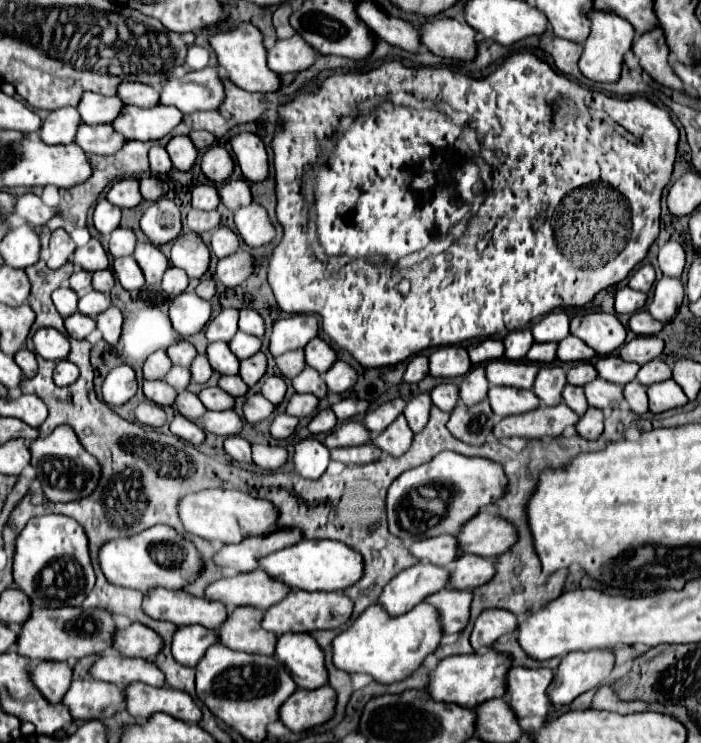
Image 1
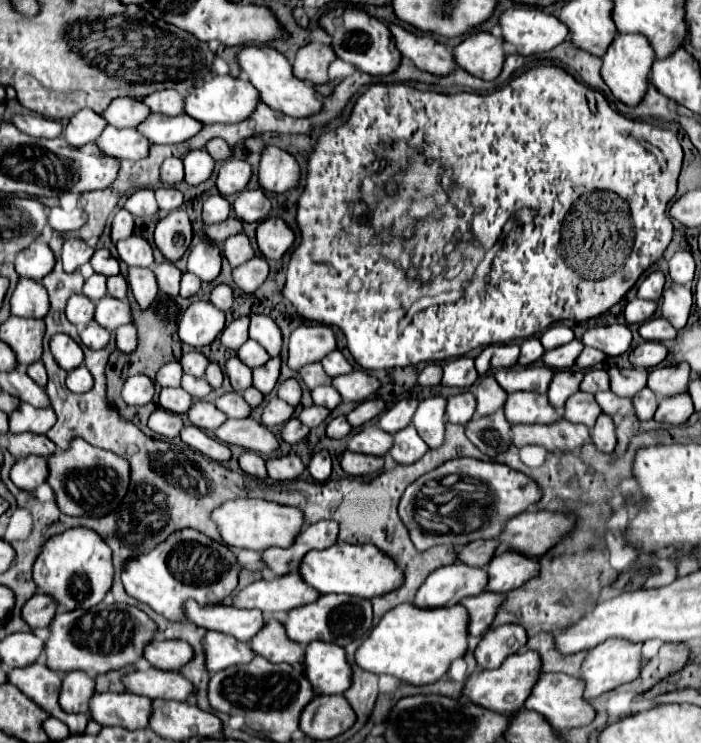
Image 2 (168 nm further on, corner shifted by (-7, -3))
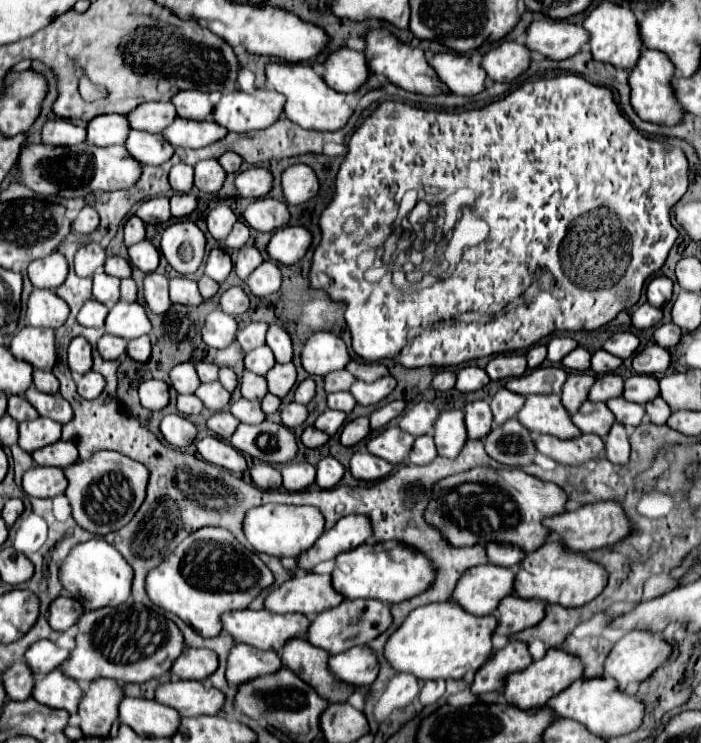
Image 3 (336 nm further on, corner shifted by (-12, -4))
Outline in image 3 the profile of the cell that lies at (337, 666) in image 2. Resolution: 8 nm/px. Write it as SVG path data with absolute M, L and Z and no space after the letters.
M354 646L348 652L330 656L330 670L338 680L354 686L370 686L378 676L378 656L368 646Z

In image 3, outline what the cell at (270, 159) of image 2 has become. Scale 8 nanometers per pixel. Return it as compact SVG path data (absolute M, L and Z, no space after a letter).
M294 164L282 174L282 190L286 202L298 206L312 200L320 192L320 182L310 166Z

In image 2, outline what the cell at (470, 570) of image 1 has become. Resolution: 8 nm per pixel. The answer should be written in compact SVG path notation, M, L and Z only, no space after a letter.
M515 551L497 553L489 563L489 583L485 589L493 593L507 593L521 587L531 575L535 575L535 567L539 567L539 563L515 555Z

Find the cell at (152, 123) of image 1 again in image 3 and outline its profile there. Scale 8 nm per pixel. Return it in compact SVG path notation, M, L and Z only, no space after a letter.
M178 118L174 124L170 124L162 132L172 146L182 146L182 148L204 148L210 146L222 138L226 138L228 130L214 120L186 120Z

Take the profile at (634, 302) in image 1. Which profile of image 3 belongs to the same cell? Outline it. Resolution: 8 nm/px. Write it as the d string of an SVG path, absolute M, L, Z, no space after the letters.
M644 302L642 306L638 306L636 312L632 314L632 324L634 324L638 330L646 330L646 328L658 326L660 320L662 320L662 310L650 306L648 302Z

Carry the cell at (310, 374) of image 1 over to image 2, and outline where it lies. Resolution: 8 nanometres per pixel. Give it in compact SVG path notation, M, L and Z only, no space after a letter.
M319 385L311 389L311 397L315 405L323 405L327 409L335 409L341 403L341 395L331 385Z

